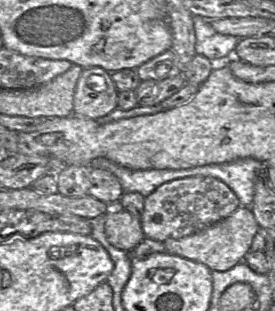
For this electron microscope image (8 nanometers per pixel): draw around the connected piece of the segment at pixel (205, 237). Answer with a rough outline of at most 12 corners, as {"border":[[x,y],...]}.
{"border":[[239,206],[205,229],[163,244],[169,254],[226,271],[259,225]]}

